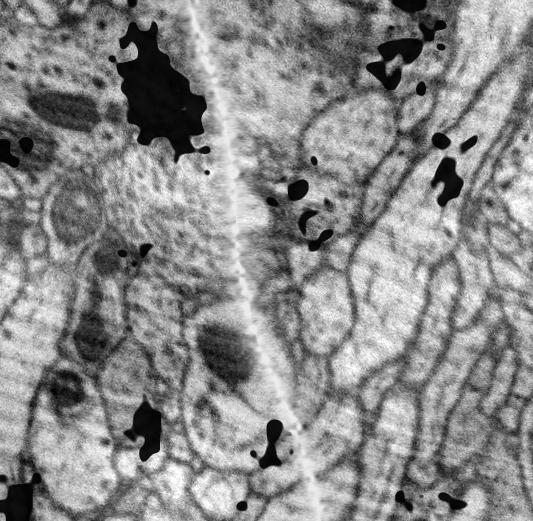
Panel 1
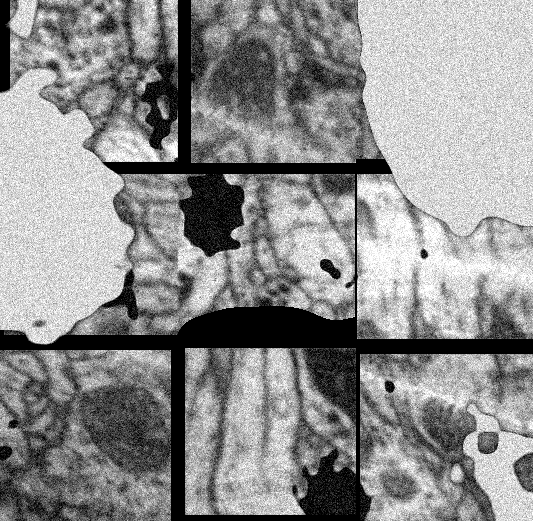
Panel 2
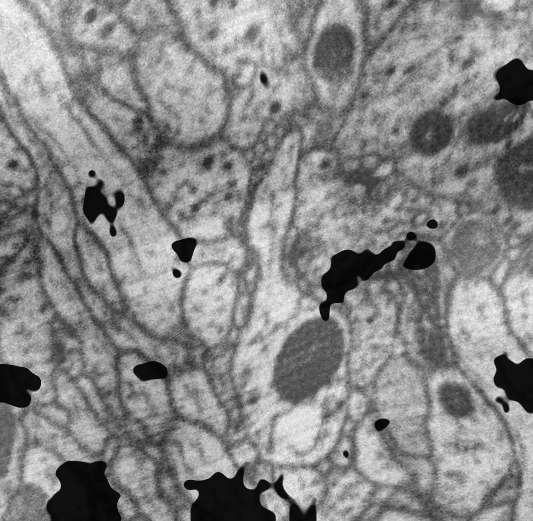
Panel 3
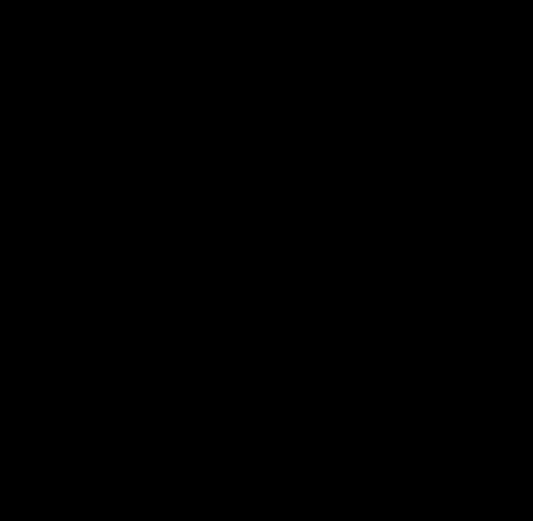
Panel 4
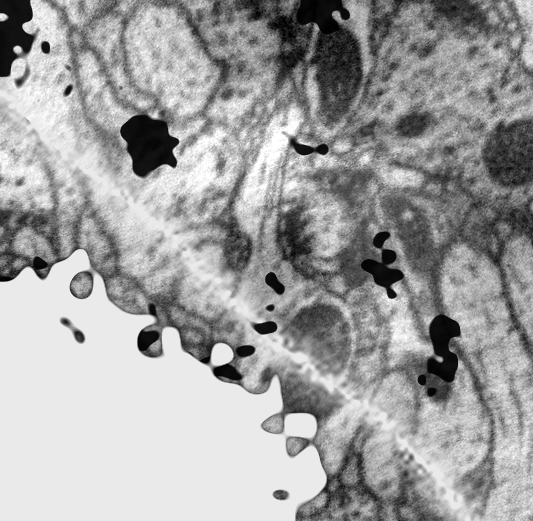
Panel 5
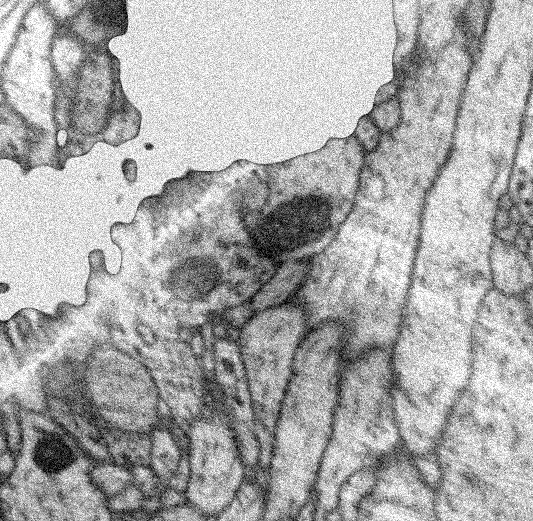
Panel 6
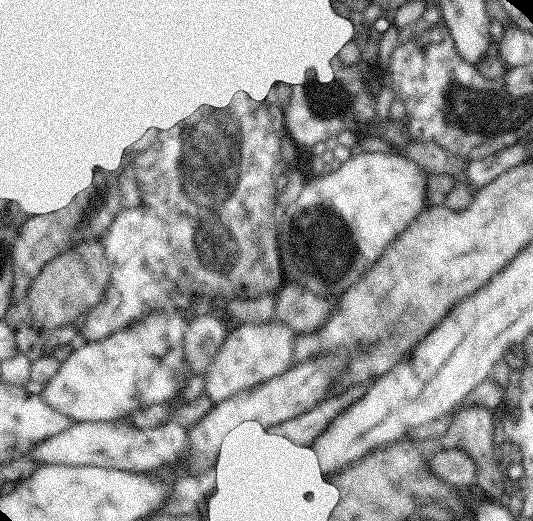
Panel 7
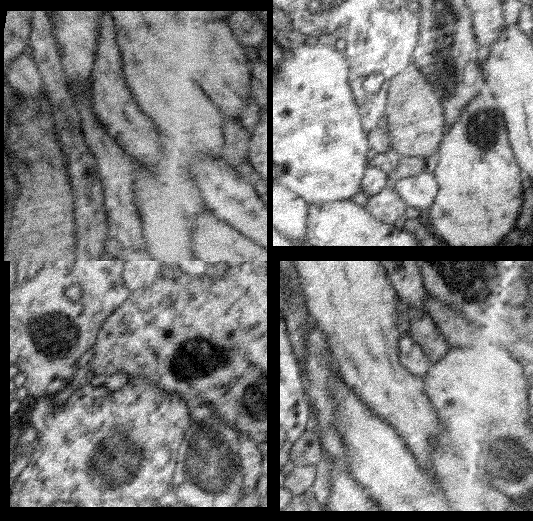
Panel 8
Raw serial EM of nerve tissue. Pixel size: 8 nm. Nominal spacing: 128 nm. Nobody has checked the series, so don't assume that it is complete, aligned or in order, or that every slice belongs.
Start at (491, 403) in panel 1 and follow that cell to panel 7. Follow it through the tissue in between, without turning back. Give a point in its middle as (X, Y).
(452, 467)

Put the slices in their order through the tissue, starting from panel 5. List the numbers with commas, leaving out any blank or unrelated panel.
5, 3, 1, 8, 7, 6, 2

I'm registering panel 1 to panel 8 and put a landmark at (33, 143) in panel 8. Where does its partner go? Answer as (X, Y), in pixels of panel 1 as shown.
(511, 404)

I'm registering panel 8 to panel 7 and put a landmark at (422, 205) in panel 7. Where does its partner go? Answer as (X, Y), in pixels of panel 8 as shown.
(446, 392)

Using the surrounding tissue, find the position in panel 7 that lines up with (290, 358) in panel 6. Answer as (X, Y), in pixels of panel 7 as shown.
(239, 391)

